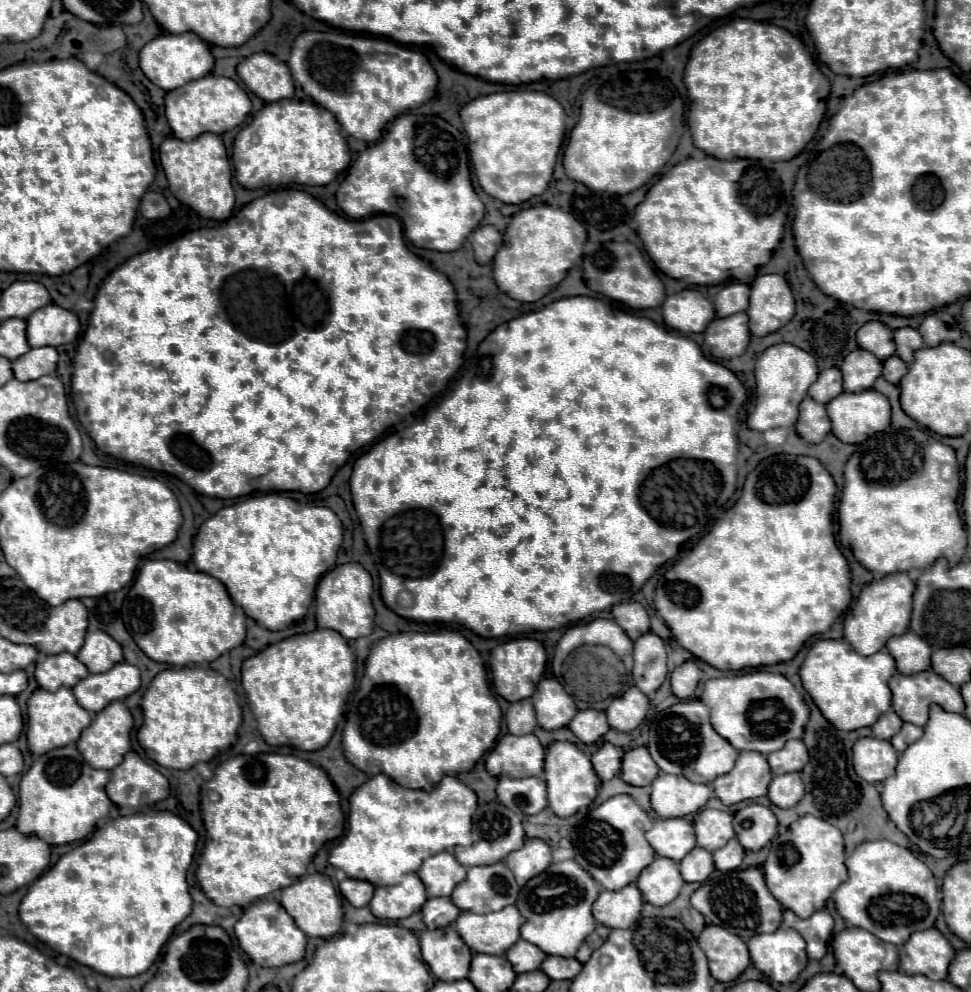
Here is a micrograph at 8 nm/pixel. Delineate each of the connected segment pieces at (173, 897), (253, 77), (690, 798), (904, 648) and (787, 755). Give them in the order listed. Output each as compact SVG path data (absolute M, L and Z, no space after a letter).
M147 812L147 814L131 814L131 816L119 816L111 822L107 822L103 828L99 828L95 832L95 836L87 842L83 842L81 846L73 848L71 852L63 854L55 866L51 866L47 872L43 872L27 890L25 898L19 904L19 918L21 922L27 926L27 930L41 940L43 944L47 944L51 950L65 954L69 958L73 958L79 964L85 964L89 968L93 968L99 974L105 976L137 976L141 972L145 972L155 958L159 956L163 944L167 942L167 938L171 936L173 928L185 920L191 914L191 896L189 896L189 888L185 882L185 872L193 860L193 852L195 852L195 844L197 844L197 832L179 816L175 816L173 812Z
M251 54L237 66L237 74L245 86L263 102L293 98L293 80L289 68L273 54Z
M659 774L651 784L651 808L659 818L679 818L699 812L711 796L705 784L693 784L685 776Z
M907 632L887 642L887 652L895 658L901 674L917 674L931 666L931 648L921 636Z
M789 740L785 748L771 752L767 760L773 774L787 774L787 772L799 772L809 762L809 754L803 740Z

